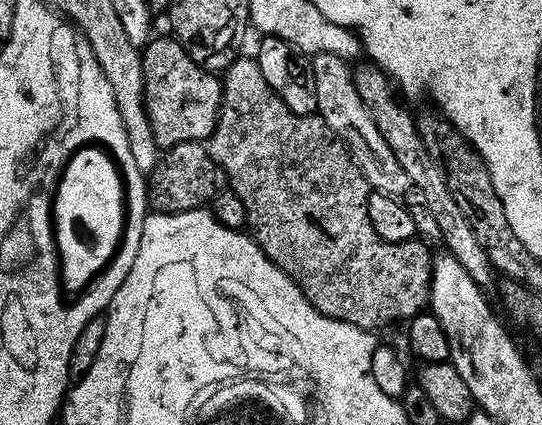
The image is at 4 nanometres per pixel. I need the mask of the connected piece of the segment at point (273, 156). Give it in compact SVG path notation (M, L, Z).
M237 56L236 60L223 70L220 117L216 120L214 131L206 144L208 154L214 159L217 169L220 169L225 175L227 188L232 189L234 195L238 195L238 199L242 199L242 207L246 207L247 228L250 230L252 240L304 292L306 299L312 306L330 319L345 321L359 329L380 331L383 325L388 325L391 321L402 320L401 322L403 322L405 319L415 317L418 313L425 312L429 308L432 296L433 251L431 252L423 245L425 244L423 240L413 239L402 243L390 243L386 239L382 239L382 235L378 235L378 231L374 231L368 210L370 186L366 175L362 173L358 163L349 153L348 146L340 140L335 131L319 115L310 113L298 115L294 111L290 111L290 107L286 107L286 103L282 103L282 99L272 90L270 83L266 83L266 79L262 75L262 67L258 67L258 63L251 56L244 56Z

